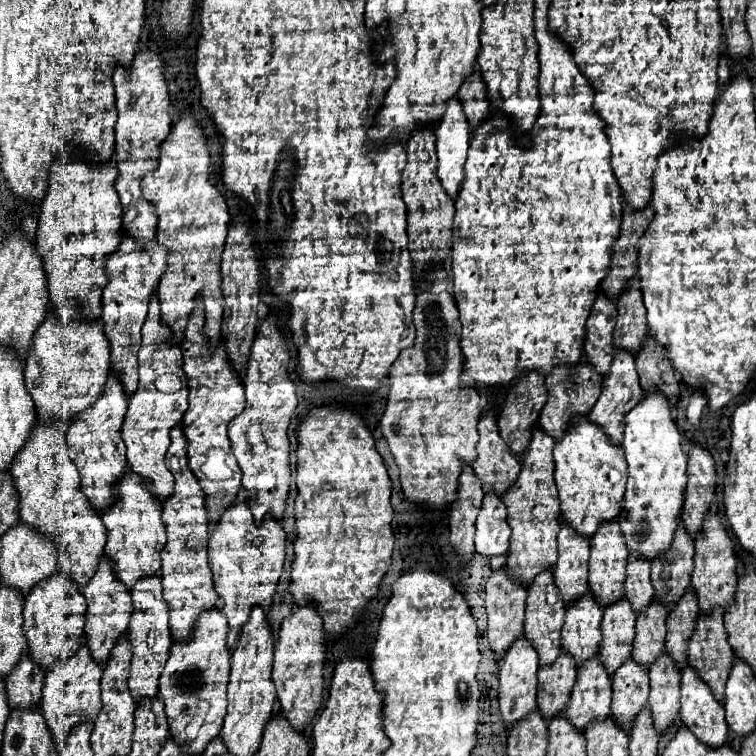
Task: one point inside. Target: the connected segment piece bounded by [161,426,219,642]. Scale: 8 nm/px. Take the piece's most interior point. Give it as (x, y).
(187, 588)

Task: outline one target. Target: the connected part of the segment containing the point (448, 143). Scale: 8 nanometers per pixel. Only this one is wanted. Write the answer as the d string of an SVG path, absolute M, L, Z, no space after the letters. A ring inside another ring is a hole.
M453 98L453 102L447 104L445 116L435 128L435 136L437 136L437 158L439 158L437 176L443 190L455 200L465 178L465 160L471 138L463 106L457 98Z

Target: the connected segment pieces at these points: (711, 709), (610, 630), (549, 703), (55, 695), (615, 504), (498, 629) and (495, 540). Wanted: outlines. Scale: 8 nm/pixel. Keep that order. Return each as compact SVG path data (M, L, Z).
M687 666L681 676L679 718L699 742L711 748L721 748L729 742L729 726L725 722L723 706L713 698L709 686L691 666Z
M627 600L615 602L615 606L609 606L603 612L603 640L599 658L605 666L609 678L615 674L619 666L623 666L631 658L631 646L635 638L635 612L631 606L627 606Z
M561 652L561 656L545 668L539 668L539 694L537 694L537 704L539 712L543 714L545 720L557 716L567 708L577 670L571 658Z
M85 644L79 648L79 652L73 658L69 658L67 662L55 664L55 668L47 672L45 684L43 684L43 696L41 696L41 712L53 734L53 742L59 754L67 746L67 738L77 724L81 722L95 724L95 718L101 710L99 682L101 682L101 668L99 664L95 664Z
M587 416L571 420L561 442L555 444L555 482L561 500L563 520L583 538L593 538L603 522L611 522L623 508L623 492L627 482L627 462L623 450L611 444L603 428L589 422Z
M499 568L493 570L487 586L485 586L485 606L487 606L487 618L489 618L489 626L487 626L487 638L489 638L489 646L495 652L495 660L499 662L505 652L509 650L507 646L511 646L517 638L523 636L523 622L525 622L525 598L527 598L527 590L517 586L515 582L511 582L511 578L507 576L507 568Z
M487 494L483 498L481 512L477 516L475 552L479 556L501 556L509 550L509 524L507 524L505 504L495 496Z

